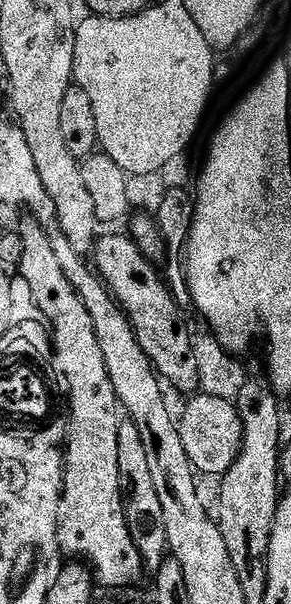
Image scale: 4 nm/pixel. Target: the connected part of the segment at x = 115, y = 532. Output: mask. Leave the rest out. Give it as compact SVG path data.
M24 217L24 220L20 223L20 227L18 227L18 234L22 237L22 261L18 268L18 274L24 278L24 283L28 286L28 291L32 294L32 299L36 302L37 309L41 311L39 314L42 316L43 322L50 328L50 342L56 374L66 384L66 438L62 448L64 452L64 492L60 494L60 508L58 509L58 514L60 515L60 549L65 556L73 555L76 558L73 560L83 561L87 564L94 576L95 582L99 586L101 583L104 587L128 587L131 583L139 581L140 574L145 574L146 568L144 558L140 555L138 545L128 528L128 513L120 486L120 474L118 473L118 429L122 422L122 408L114 393L114 385L108 376L106 361L102 357L102 349L98 346L98 337L94 333L94 321L90 321L90 313L86 313L86 305L70 285L66 273L62 273L62 265L58 265L58 257L54 257L54 249L48 244L48 235L44 231L44 227L40 223L37 223L35 219Z

